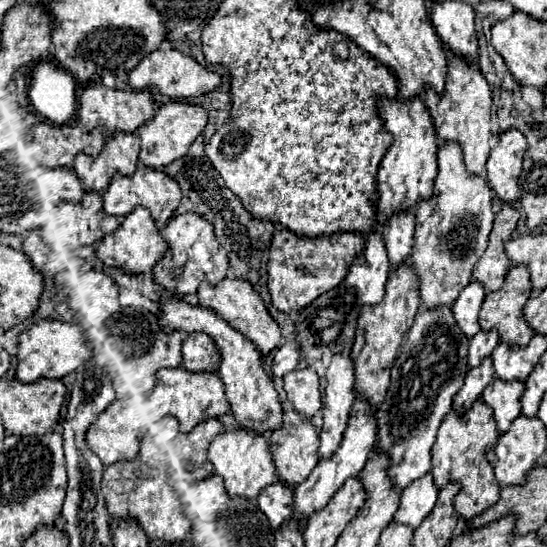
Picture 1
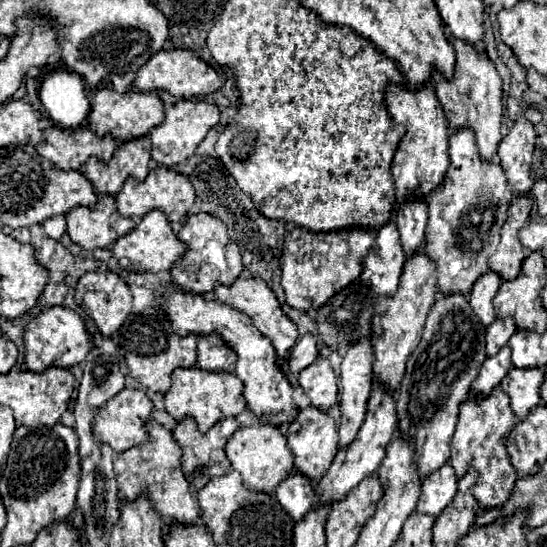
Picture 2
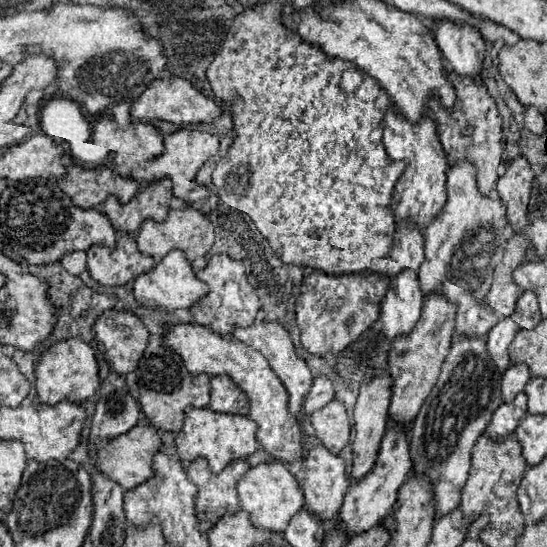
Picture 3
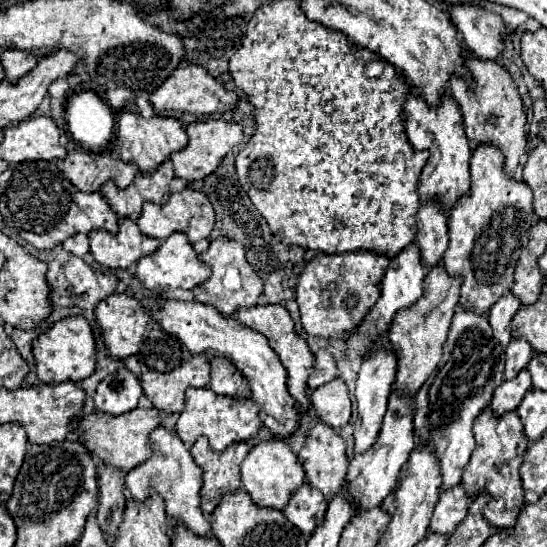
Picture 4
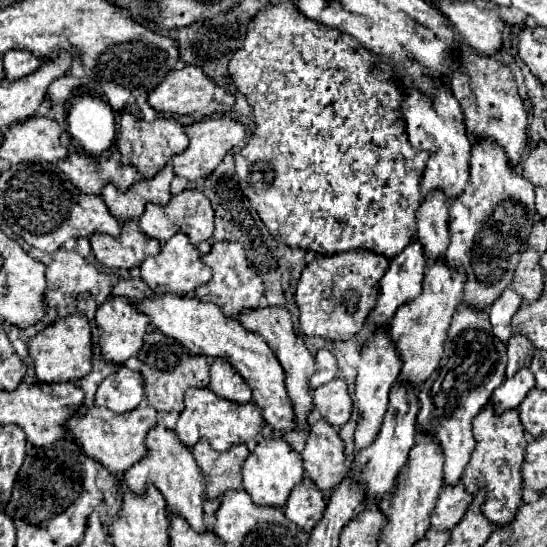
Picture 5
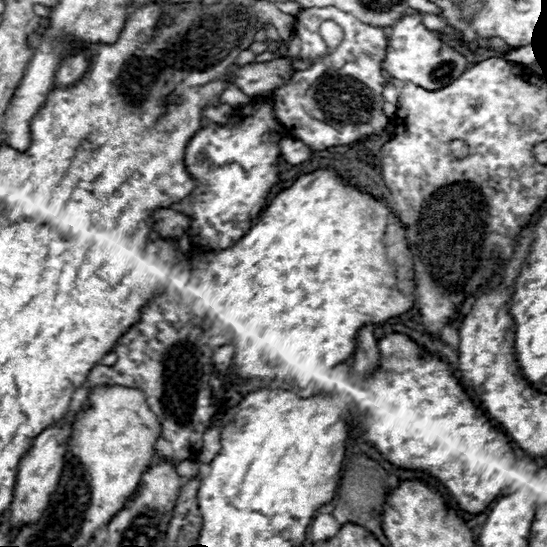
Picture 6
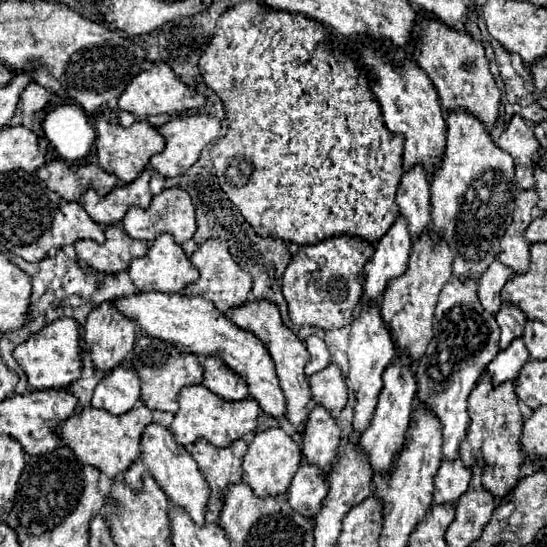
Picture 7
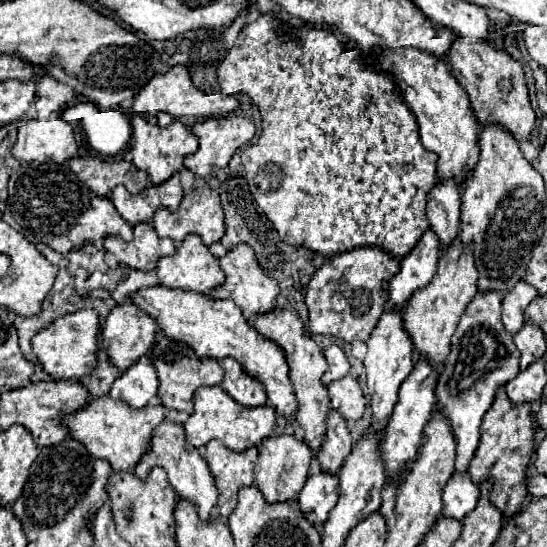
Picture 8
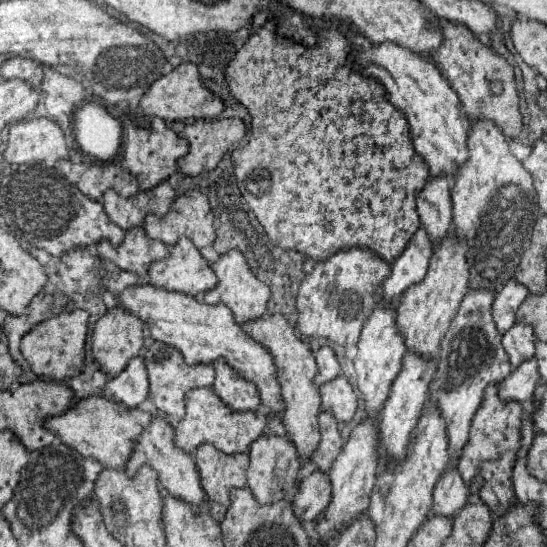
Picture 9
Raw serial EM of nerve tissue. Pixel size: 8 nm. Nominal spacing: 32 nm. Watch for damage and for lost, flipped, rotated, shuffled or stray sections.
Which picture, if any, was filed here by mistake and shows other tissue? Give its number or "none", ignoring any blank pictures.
6

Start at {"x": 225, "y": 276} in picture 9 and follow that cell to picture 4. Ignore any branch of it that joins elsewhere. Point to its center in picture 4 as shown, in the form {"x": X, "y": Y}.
{"x": 234, "y": 285}

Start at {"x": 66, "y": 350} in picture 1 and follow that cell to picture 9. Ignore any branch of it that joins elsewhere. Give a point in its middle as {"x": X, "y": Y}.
{"x": 55, "y": 349}

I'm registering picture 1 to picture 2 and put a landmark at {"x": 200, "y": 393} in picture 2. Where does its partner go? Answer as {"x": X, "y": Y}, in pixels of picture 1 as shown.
{"x": 184, "y": 394}

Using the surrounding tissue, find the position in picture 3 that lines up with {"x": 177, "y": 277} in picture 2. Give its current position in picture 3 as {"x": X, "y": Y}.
{"x": 193, "y": 316}

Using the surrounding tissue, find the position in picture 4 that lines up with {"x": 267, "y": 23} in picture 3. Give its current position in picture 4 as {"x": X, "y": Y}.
{"x": 289, "y": 12}

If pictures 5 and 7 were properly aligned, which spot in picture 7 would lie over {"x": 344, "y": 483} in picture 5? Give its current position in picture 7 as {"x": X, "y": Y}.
{"x": 344, "y": 470}

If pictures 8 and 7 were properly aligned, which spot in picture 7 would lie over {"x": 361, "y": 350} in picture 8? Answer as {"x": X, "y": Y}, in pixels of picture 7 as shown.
{"x": 341, "y": 338}

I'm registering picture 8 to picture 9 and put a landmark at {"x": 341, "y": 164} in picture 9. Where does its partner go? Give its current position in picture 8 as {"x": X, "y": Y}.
{"x": 351, "y": 162}

